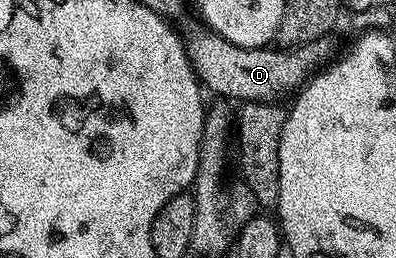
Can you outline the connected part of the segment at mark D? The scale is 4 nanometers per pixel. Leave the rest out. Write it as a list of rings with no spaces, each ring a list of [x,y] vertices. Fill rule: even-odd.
[[[202,29],[190,37],[190,61],[194,64],[197,80],[207,90],[223,93],[226,97],[239,97],[239,102],[279,100],[281,93],[293,94],[302,88],[311,76],[317,74],[335,56],[333,40],[322,37],[319,41],[299,44],[291,53],[275,47],[246,49],[229,36],[209,33]],[[330,57],[330,58],[329,58]],[[210,88],[210,89],[209,89]]]

